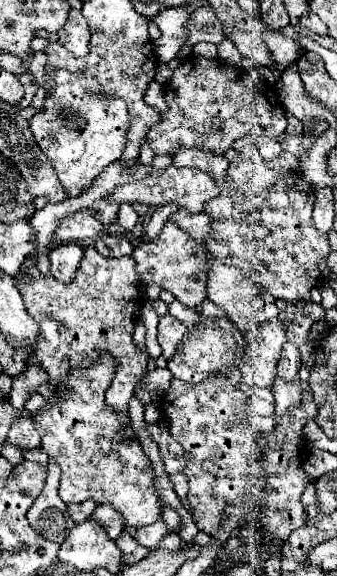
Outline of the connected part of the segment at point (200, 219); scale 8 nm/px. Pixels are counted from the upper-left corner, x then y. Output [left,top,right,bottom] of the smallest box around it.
[170,207,212,243]

